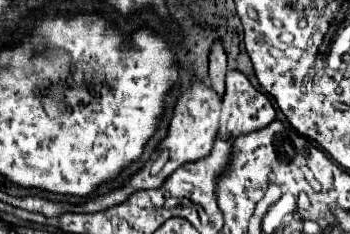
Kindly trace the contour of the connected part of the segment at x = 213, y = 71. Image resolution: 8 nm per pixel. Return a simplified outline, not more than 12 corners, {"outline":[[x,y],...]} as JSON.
{"outline":[[221,44],[209,56],[209,86],[225,94],[227,56]]}

